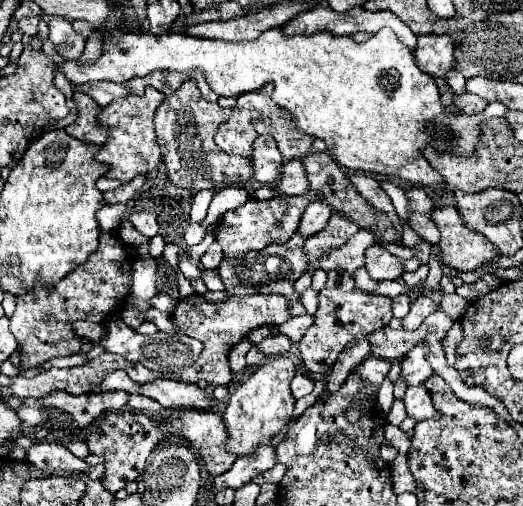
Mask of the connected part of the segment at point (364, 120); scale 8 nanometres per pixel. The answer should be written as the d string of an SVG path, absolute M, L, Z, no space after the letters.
M273 27L261 33L257 39L250 41L231 41L195 38L181 33L165 33L163 37L155 39L153 35L123 35L119 45L111 43L109 39L103 43L103 55L97 63L85 65L79 61L65 59L59 69L67 75L67 79L75 85L93 83L93 81L113 81L125 83L133 77L145 77L151 71L167 69L167 71L203 71L207 83L217 95L225 97L239 97L243 93L259 89L263 83L275 83L275 103L287 109L297 127L313 137L319 137L327 143L329 153L333 159L353 171L367 171L367 173L381 173L381 175L395 175L409 183L431 187L435 191L447 191L445 179L429 165L423 155L425 147L433 147L439 153L451 153L457 157L471 157L477 149L481 123L491 117L503 117L507 107L501 103L489 103L483 113L465 115L459 113L457 105L443 107L439 89L435 79L423 73L415 65L413 53L391 33L391 29L381 29L371 39L363 43L355 43L351 37L337 37L331 33L315 33L315 35L293 35L285 37L279 27Z

